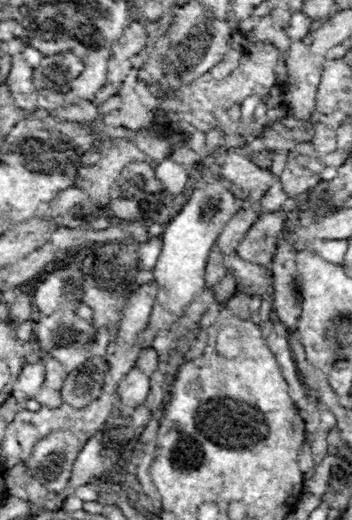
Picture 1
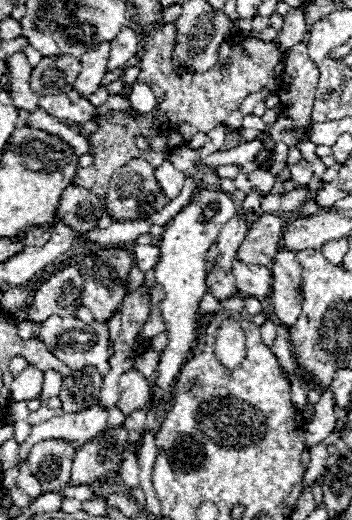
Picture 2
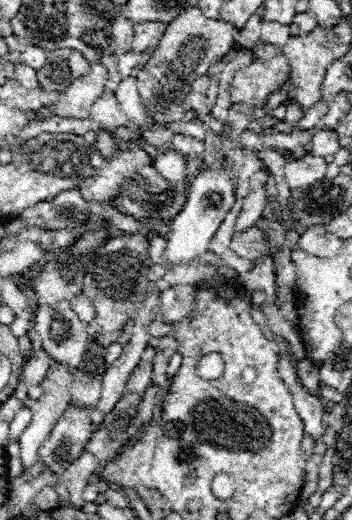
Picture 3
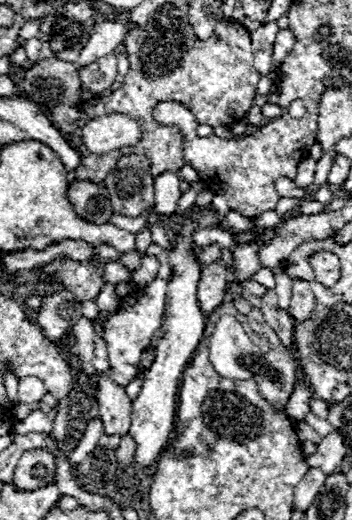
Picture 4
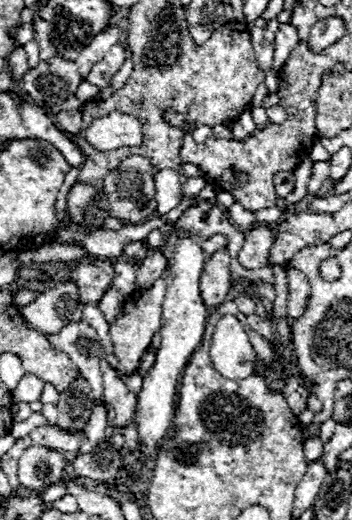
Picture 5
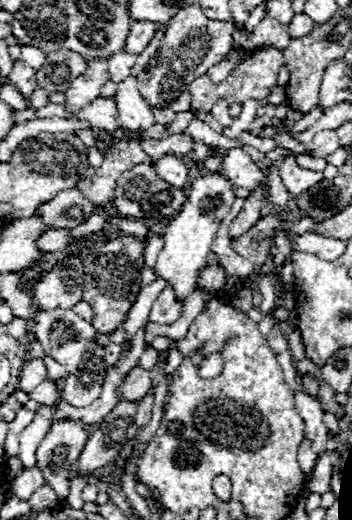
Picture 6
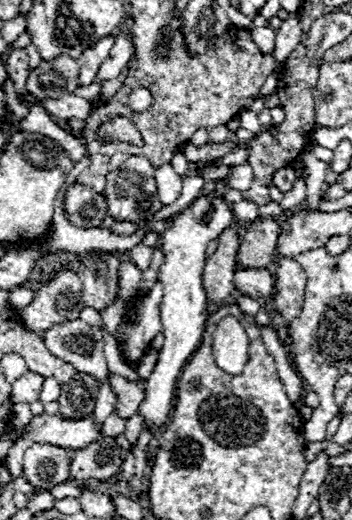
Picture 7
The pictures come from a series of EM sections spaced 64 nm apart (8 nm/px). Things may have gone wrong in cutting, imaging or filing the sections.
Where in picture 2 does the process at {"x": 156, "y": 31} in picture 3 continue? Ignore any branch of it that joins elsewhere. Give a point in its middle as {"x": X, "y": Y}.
{"x": 128, "y": 44}

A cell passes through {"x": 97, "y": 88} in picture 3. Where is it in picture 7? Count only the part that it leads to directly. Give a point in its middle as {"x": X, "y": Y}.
{"x": 92, "y": 58}

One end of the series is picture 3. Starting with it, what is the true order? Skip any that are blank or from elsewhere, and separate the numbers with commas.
3, 6, 1, 2, 7, 5, 4

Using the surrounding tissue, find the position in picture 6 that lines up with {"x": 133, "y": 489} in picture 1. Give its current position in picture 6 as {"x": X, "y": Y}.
{"x": 133, "y": 489}

